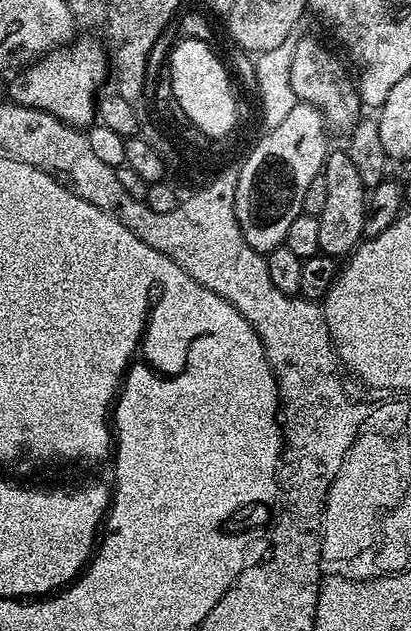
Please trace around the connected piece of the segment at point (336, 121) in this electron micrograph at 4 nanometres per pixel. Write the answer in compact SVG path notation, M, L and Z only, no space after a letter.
M314 39L297 40L294 43L294 56L292 57L292 89L298 100L311 103L322 114L331 128L353 128L360 118L360 112L364 104L358 98L358 89L355 80L346 72L346 67L325 47Z

